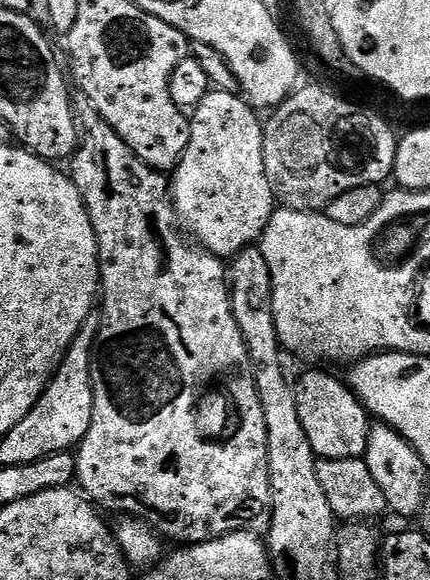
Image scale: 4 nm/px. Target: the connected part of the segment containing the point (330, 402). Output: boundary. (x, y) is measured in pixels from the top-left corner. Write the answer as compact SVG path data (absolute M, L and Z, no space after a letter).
M307 371L295 387L297 417L305 428L305 437L319 459L361 459L367 454L367 442L373 426L369 412L355 397L346 382L327 371Z

